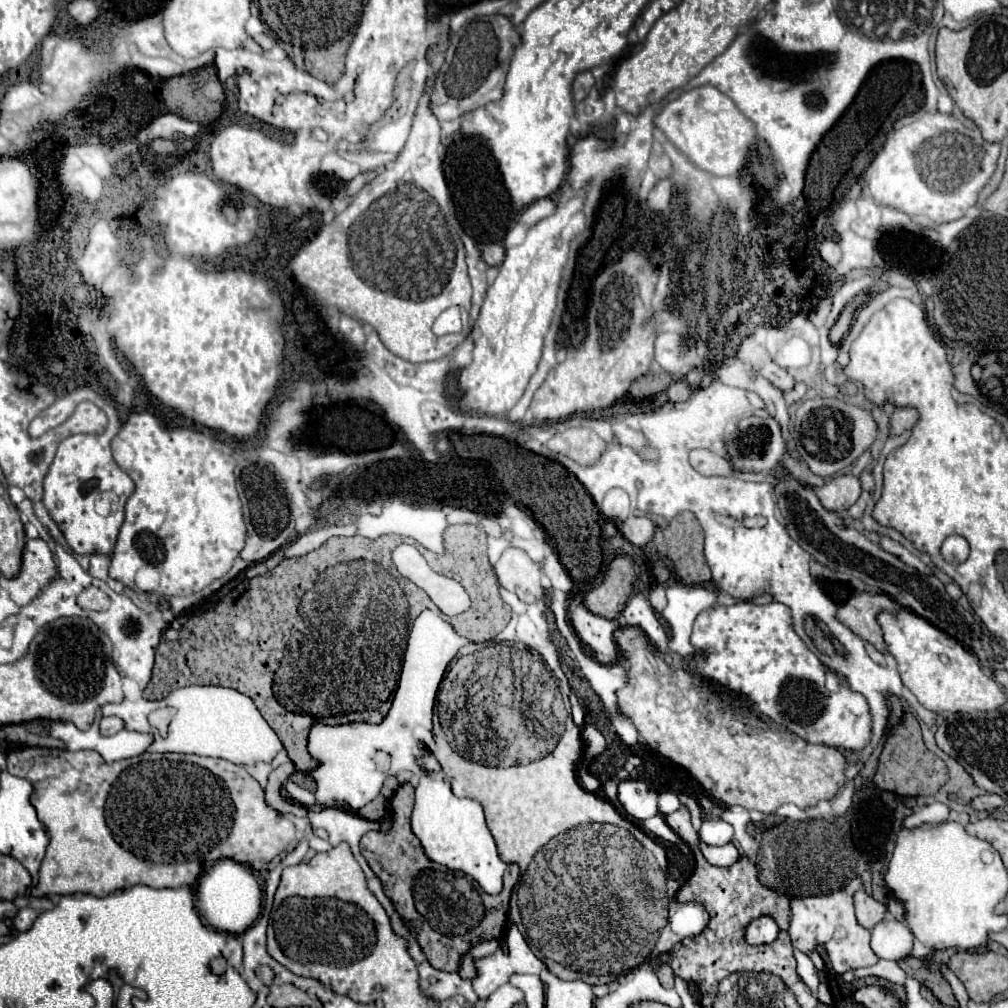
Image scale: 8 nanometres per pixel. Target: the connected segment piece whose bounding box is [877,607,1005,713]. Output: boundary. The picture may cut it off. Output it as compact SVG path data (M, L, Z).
M907 607L897 611L881 611L877 615L887 651L895 657L903 685L919 699L919 703L935 713L969 713L995 711L1005 703L1005 693L993 677L985 675L977 657L945 631L931 625Z

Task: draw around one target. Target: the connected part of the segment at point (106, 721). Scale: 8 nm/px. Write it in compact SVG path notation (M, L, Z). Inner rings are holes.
M103 717L101 719L101 733L103 735L113 735L117 731L121 731L125 727L125 723L119 717Z

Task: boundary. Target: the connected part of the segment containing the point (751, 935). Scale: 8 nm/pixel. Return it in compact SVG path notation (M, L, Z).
M771 917L755 919L755 923L747 925L747 941L749 943L773 943L777 939L779 929Z

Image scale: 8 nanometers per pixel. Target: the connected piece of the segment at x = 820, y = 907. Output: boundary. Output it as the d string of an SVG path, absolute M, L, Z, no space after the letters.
M835 891L825 897L805 897L791 899L791 925L789 925L791 943L801 953L809 953L819 945L825 947L833 969L843 975L845 971L855 971L859 967L869 967L879 961L879 957L871 951L869 939L871 933L865 927L859 927L853 909L853 897L845 891Z

